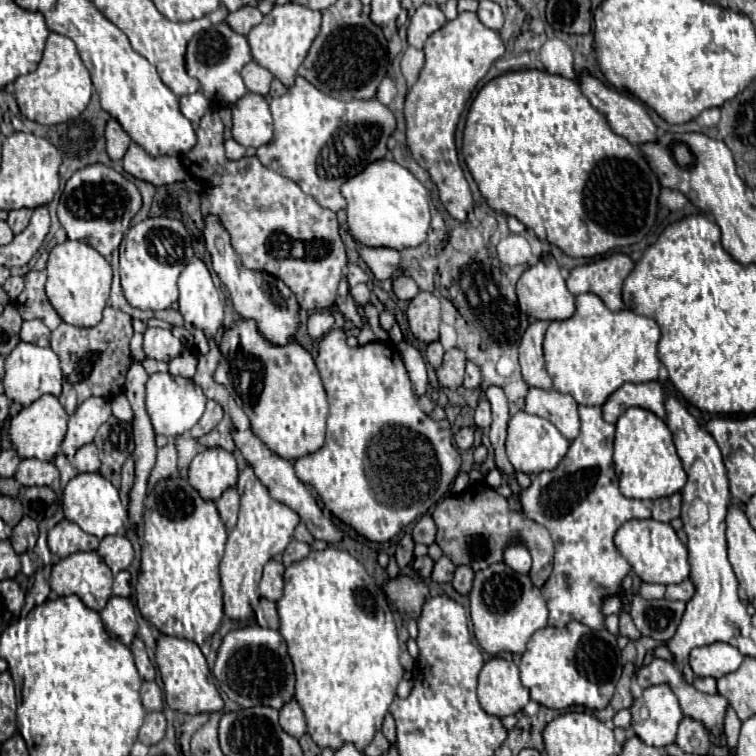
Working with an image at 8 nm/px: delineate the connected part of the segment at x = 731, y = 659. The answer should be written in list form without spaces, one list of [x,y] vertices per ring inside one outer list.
[[[715,642],[709,646],[695,648],[689,656],[689,664],[697,676],[711,676],[711,678],[721,678],[725,674],[735,672],[741,662],[743,654],[727,644],[727,642]]]

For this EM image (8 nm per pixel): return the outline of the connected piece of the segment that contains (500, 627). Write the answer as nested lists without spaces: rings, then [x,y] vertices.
[[[491,564],[489,568],[475,572],[469,602],[473,634],[479,646],[493,656],[499,652],[513,652],[521,656],[525,652],[527,640],[539,628],[547,626],[549,610],[539,588],[531,584],[531,578],[527,574],[519,574],[507,564]]]

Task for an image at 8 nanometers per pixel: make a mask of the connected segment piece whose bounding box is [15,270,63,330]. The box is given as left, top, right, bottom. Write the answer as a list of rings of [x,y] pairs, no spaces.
[[[29,270],[25,274],[25,288],[19,294],[15,306],[23,320],[39,318],[39,320],[43,320],[43,324],[49,330],[55,330],[63,320],[59,318],[59,314],[55,312],[55,308],[51,306],[47,294],[45,294],[45,280],[47,280],[45,272]]]

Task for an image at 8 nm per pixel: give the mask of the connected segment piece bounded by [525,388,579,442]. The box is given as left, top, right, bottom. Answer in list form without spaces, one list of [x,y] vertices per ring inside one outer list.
[[[529,388],[525,412],[541,416],[555,424],[555,428],[573,442],[579,434],[579,416],[577,416],[577,402],[569,394],[561,394],[557,390],[539,390]]]

